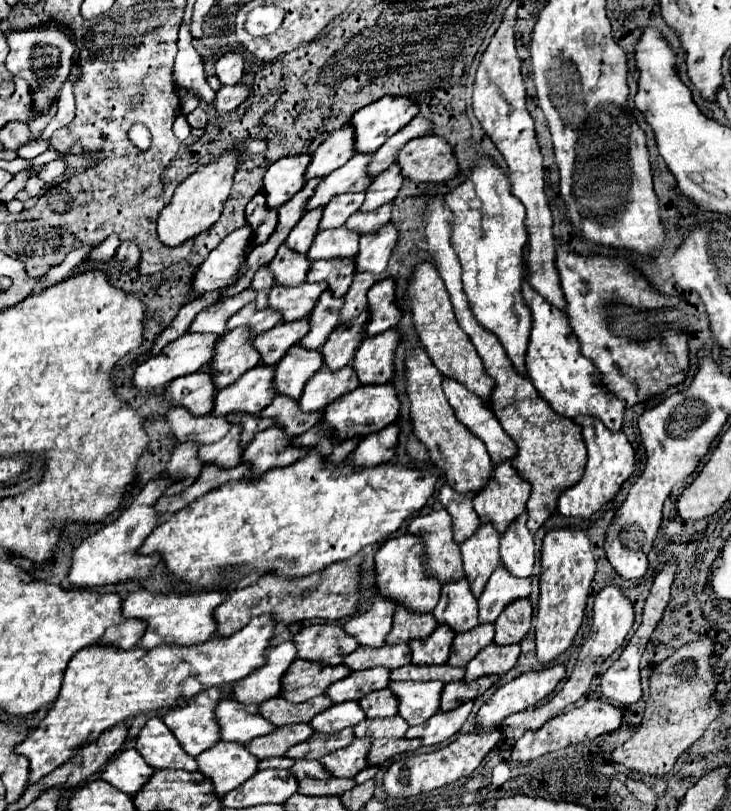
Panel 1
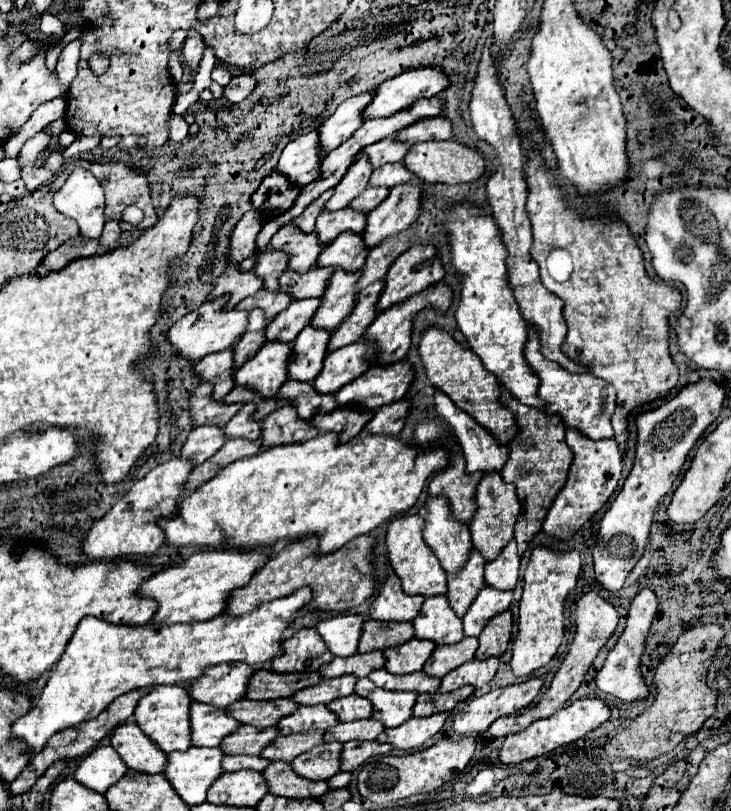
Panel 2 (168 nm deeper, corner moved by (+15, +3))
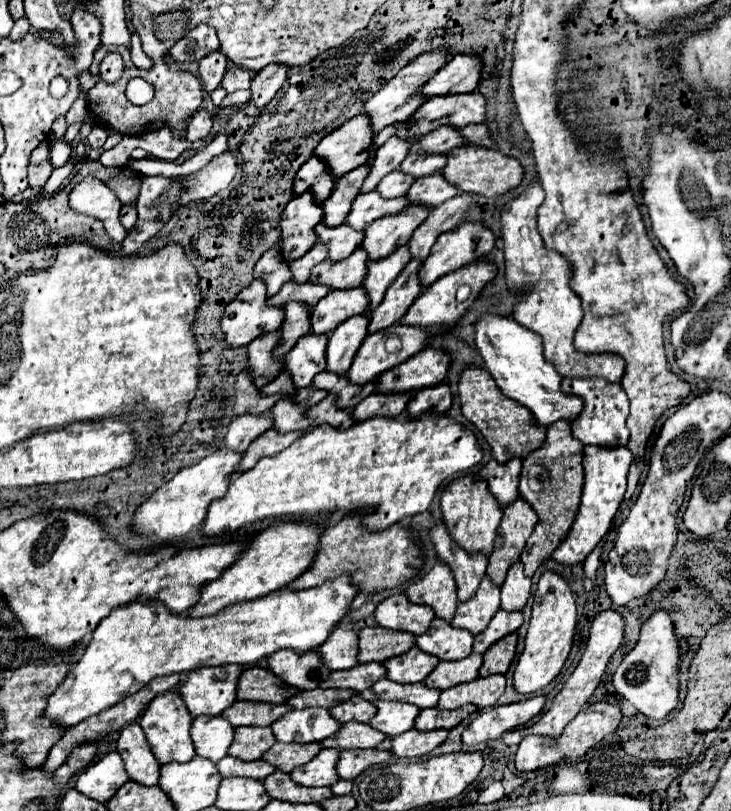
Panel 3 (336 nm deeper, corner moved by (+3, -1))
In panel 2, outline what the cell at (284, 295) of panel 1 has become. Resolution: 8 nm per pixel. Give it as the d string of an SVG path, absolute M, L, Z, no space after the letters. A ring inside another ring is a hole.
M310 268L306 274L296 272L284 272L280 276L280 290L288 292L294 300L304 298L320 298L324 292L326 282L330 280L334 268Z

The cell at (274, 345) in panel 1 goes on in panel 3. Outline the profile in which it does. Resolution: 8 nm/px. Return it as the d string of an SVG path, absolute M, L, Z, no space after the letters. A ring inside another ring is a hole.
M358 286L348 290L332 290L314 306L310 332L328 334L344 320L364 314L364 308L368 308L368 294L364 288Z

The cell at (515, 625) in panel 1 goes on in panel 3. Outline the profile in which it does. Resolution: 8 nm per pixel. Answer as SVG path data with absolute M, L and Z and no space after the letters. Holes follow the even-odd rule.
M508 634L504 640L500 640L496 646L488 648L484 652L484 662L480 666L478 676L488 676L488 674L506 674L510 668L510 662L516 654L516 634Z

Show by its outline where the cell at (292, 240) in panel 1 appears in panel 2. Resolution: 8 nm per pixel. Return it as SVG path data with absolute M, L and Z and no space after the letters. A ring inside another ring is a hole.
M332 190L324 192L324 196L320 196L318 200L314 200L314 202L304 210L304 214L300 214L296 220L292 220L292 224L294 224L296 228L300 228L300 232L312 232L312 230L314 230L316 216L322 212L322 208L324 208L324 204L328 202L330 196L332 196Z

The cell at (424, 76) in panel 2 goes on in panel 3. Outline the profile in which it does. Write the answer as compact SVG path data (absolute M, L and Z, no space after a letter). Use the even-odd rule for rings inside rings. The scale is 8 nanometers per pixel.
M478 54L454 56L424 88L424 96L462 94L478 88L482 76L482 58Z

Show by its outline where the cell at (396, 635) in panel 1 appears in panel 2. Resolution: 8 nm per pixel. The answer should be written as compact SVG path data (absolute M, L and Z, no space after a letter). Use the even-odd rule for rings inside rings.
M368 620L362 630L358 652L386 650L390 646L400 646L414 638L412 622L380 622Z

